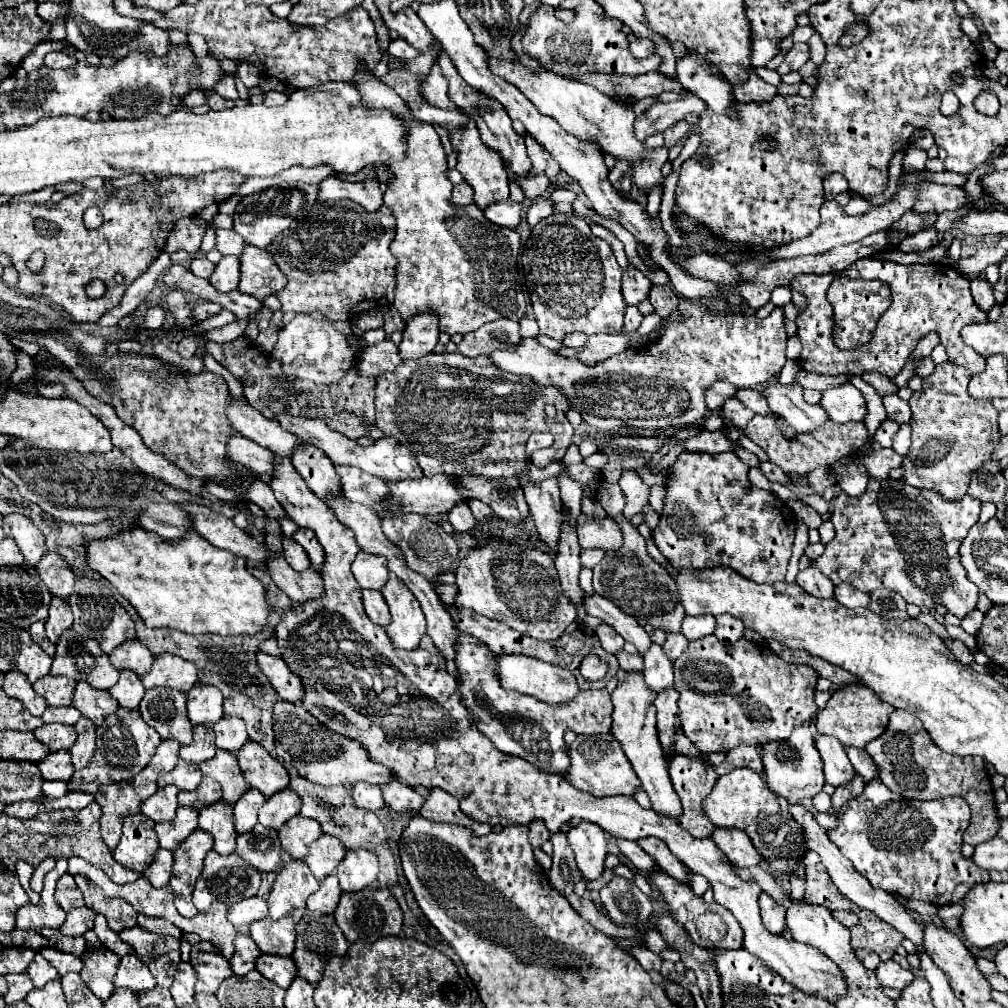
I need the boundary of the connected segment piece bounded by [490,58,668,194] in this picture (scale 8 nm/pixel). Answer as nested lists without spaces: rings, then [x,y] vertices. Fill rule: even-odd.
[[[490,58],[490,68],[494,74],[500,74],[508,82],[512,82],[524,96],[530,98],[530,102],[542,114],[552,116],[566,132],[574,134],[576,138],[580,138],[584,142],[598,144],[604,154],[628,160],[632,180],[642,194],[648,194],[656,186],[664,184],[664,176],[662,176],[660,168],[668,160],[668,148],[664,148],[664,146],[662,148],[648,148],[644,142],[636,140],[634,128],[632,128],[636,116],[634,116],[630,104],[612,100],[590,84],[562,78],[562,76],[552,74],[544,68],[540,68],[540,72],[532,72],[526,66],[522,66],[520,62],[500,62],[494,58]]]

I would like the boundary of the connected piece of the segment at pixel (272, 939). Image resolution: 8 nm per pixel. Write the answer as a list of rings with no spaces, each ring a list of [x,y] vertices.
[[[300,912],[290,914],[282,920],[272,920],[270,916],[250,924],[250,936],[264,954],[290,956],[296,942],[296,924]]]

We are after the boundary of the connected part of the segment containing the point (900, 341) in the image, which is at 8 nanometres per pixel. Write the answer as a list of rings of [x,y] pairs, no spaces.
[[[862,258],[848,266],[840,276],[850,278],[870,278],[870,280],[884,280],[890,284],[892,290],[892,306],[884,316],[878,320],[876,330],[872,332],[872,340],[866,344],[860,344],[852,350],[840,350],[834,342],[834,314],[832,306],[826,300],[826,290],[830,282],[838,274],[826,274],[826,276],[814,276],[814,274],[802,274],[792,280],[792,288],[802,292],[808,298],[806,310],[800,310],[798,314],[798,338],[802,342],[802,354],[800,354],[800,366],[808,372],[816,374],[828,374],[828,376],[840,376],[840,374],[856,374],[862,376],[864,372],[880,372],[888,378],[894,378],[904,362],[914,352],[918,340],[926,336],[930,330],[938,332],[950,362],[970,370],[972,374],[980,374],[986,368],[986,358],[980,356],[976,350],[966,346],[960,338],[960,330],[966,324],[974,322],[986,322],[986,312],[982,312],[972,294],[970,294],[970,280],[966,280],[958,270],[954,270],[948,264],[932,262],[932,264],[896,264],[890,260],[874,260],[874,258]]]

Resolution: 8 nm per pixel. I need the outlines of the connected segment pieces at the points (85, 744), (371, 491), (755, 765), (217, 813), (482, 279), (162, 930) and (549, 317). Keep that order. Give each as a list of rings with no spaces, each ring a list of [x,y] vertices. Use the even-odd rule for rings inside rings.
[[[80,718],[80,722],[74,726],[76,732],[78,732],[78,738],[74,742],[74,746],[70,748],[70,754],[72,754],[72,764],[76,770],[84,768],[90,764],[92,756],[94,756],[94,740],[96,740],[96,734],[94,734],[94,722],[88,722],[86,718]]]
[[[334,466],[336,474],[340,476],[340,490],[352,502],[360,502],[364,506],[372,506],[374,502],[382,500],[388,494],[386,482],[376,478],[374,474],[356,470],[352,466]]]
[[[738,746],[734,750],[730,750],[726,754],[726,760],[718,766],[714,766],[714,772],[718,776],[726,774],[726,772],[732,772],[734,768],[750,768],[754,772],[762,772],[762,760],[760,760],[760,754],[756,754],[756,748],[752,746]]]
[[[216,802],[216,806],[208,806],[206,810],[200,810],[198,828],[212,834],[214,838],[214,850],[222,856],[228,856],[234,852],[236,846],[236,830],[232,820],[232,806],[226,802]]]
[[[368,70],[358,72],[354,76],[354,86],[360,92],[362,104],[368,110],[390,110],[398,114],[398,118],[404,122],[408,130],[406,138],[406,152],[402,160],[388,160],[386,168],[392,174],[392,180],[386,184],[388,190],[384,192],[384,204],[392,210],[396,218],[396,238],[390,244],[390,252],[396,256],[396,296],[394,296],[394,308],[400,312],[402,320],[408,322],[416,314],[434,314],[440,322],[440,332],[446,334],[468,334],[488,320],[496,318],[510,318],[520,320],[526,314],[526,302],[518,278],[518,248],[520,248],[520,236],[512,228],[490,224],[478,206],[458,208],[452,204],[452,182],[446,176],[448,164],[446,164],[446,152],[440,144],[440,136],[436,130],[412,118],[410,108],[404,104],[404,100],[386,86],[378,76]]]
[[[138,914],[138,924],[150,932],[156,932],[160,936],[174,936],[178,938],[180,942],[190,942],[192,946],[200,942],[200,936],[198,934],[188,934],[188,932],[182,932],[178,930],[172,922],[164,920],[164,918],[148,918],[144,914]]]
[[[552,214],[544,218],[520,254],[526,288],[540,334],[562,340],[570,332],[618,334],[622,330],[626,302],[620,292],[622,268],[610,246],[592,234],[590,224],[578,216]]]

